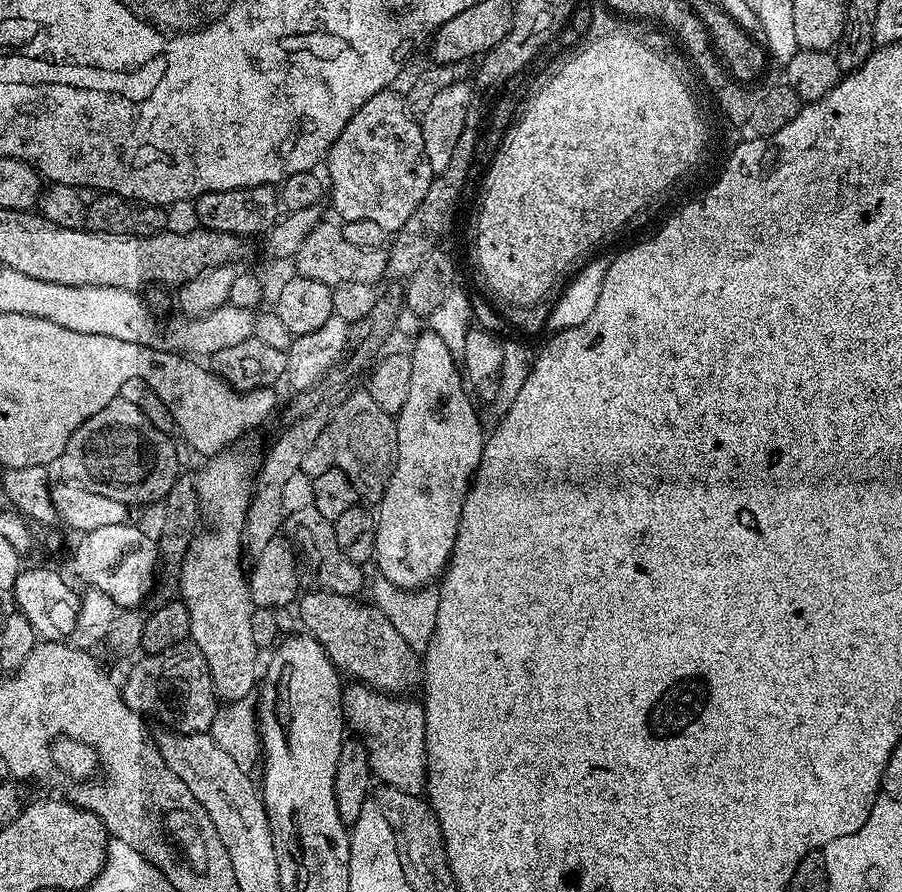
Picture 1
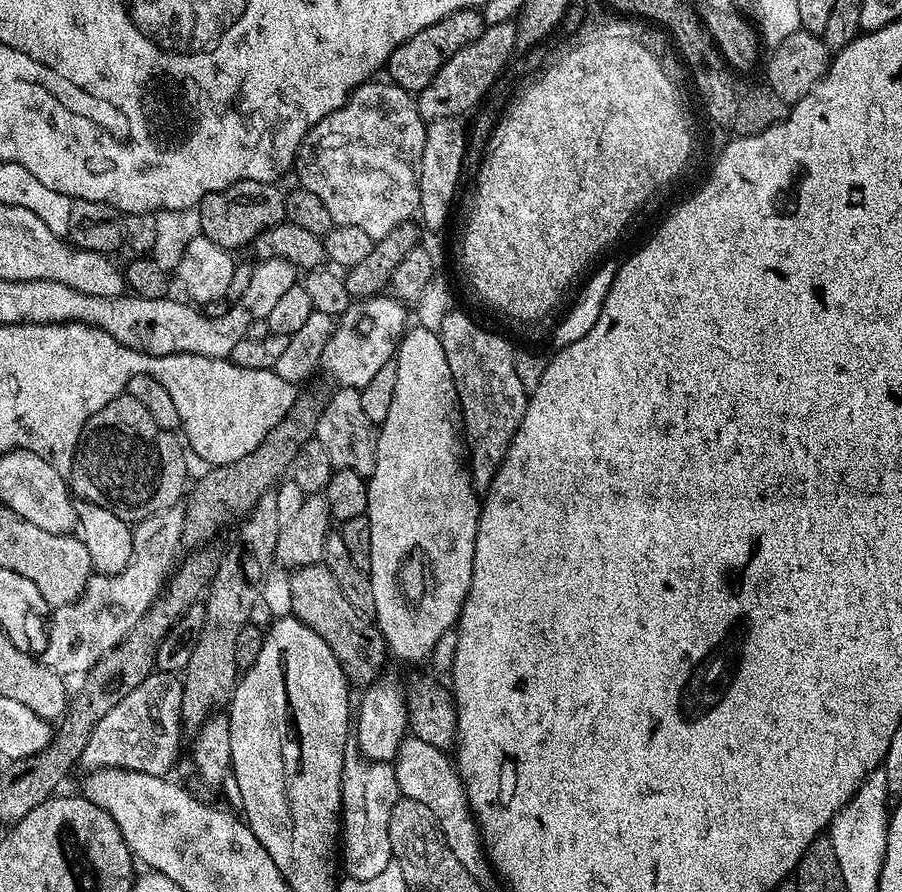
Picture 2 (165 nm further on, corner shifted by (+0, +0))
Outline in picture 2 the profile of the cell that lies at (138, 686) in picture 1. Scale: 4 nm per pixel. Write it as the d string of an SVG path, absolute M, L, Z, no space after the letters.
M175 672L150 673L142 686L134 686L106 718L94 726L90 742L86 742L83 763L89 769L124 768L127 772L145 772L167 777L180 748L180 711L183 679Z

